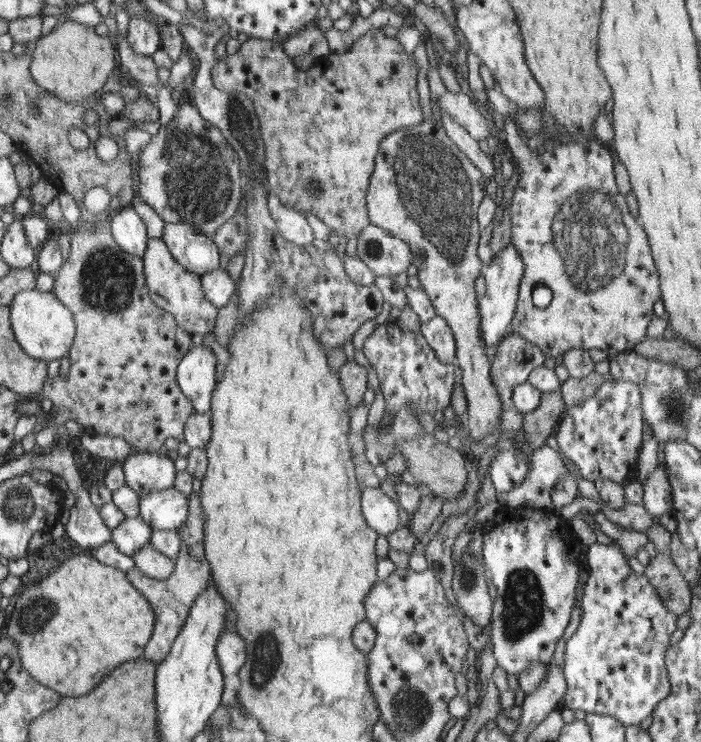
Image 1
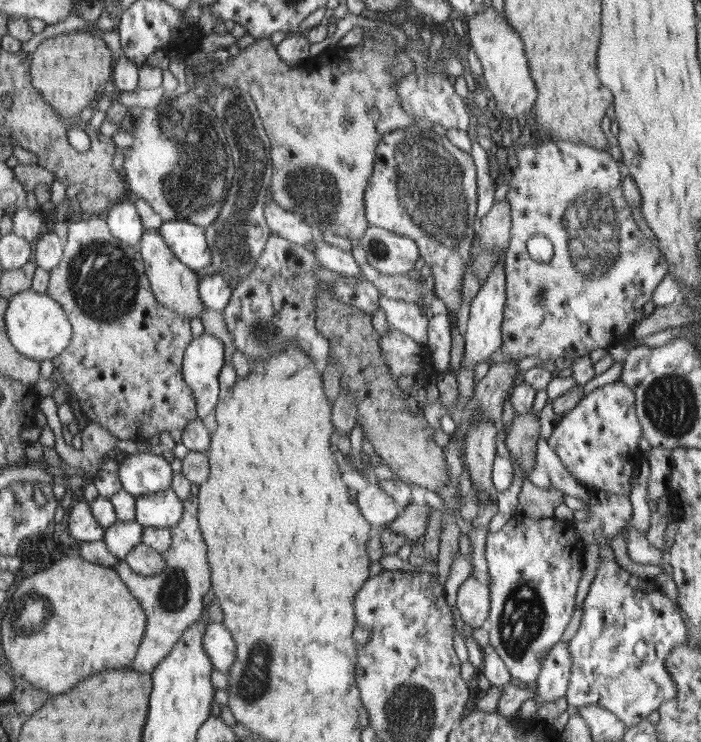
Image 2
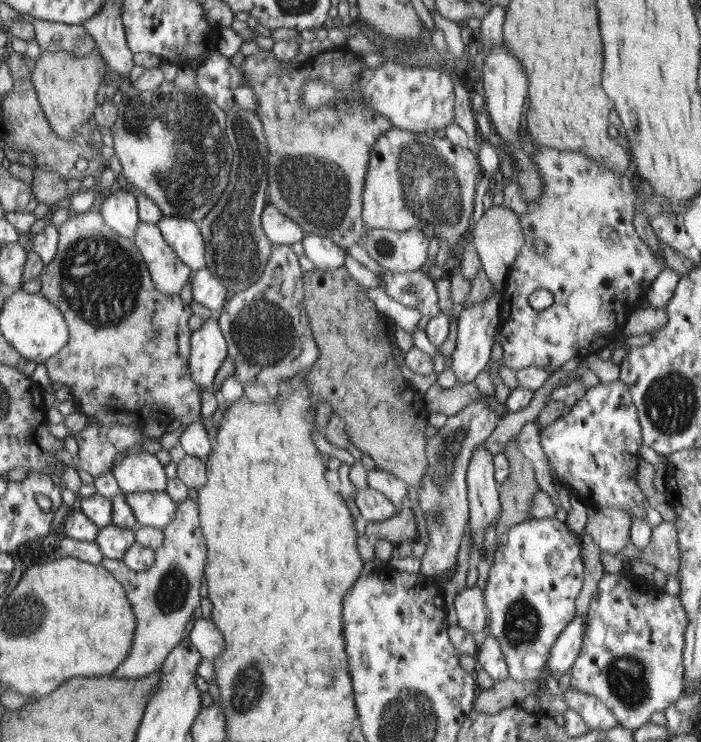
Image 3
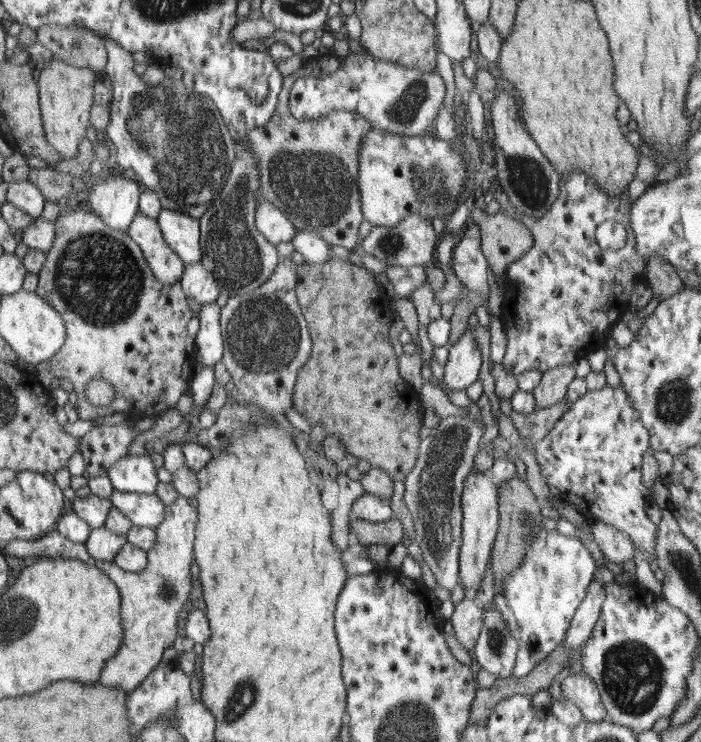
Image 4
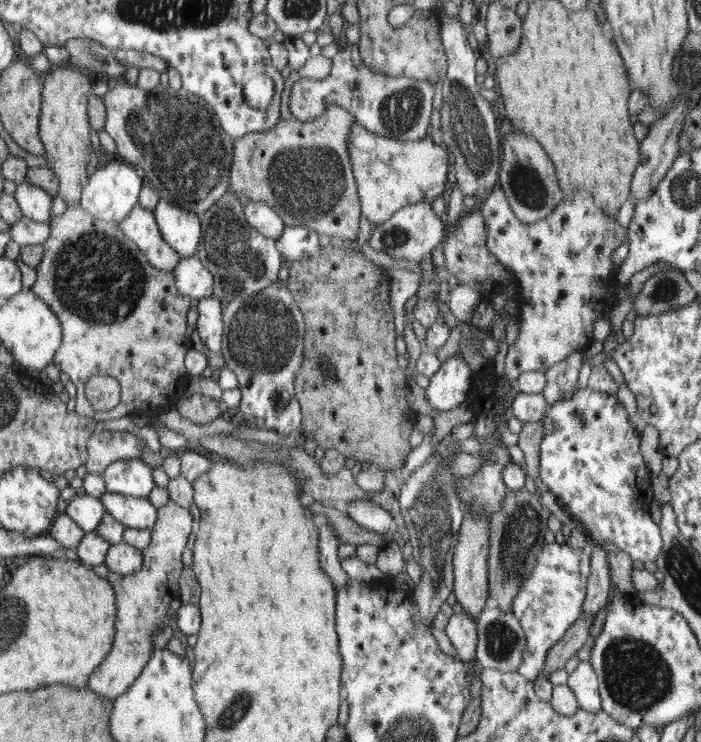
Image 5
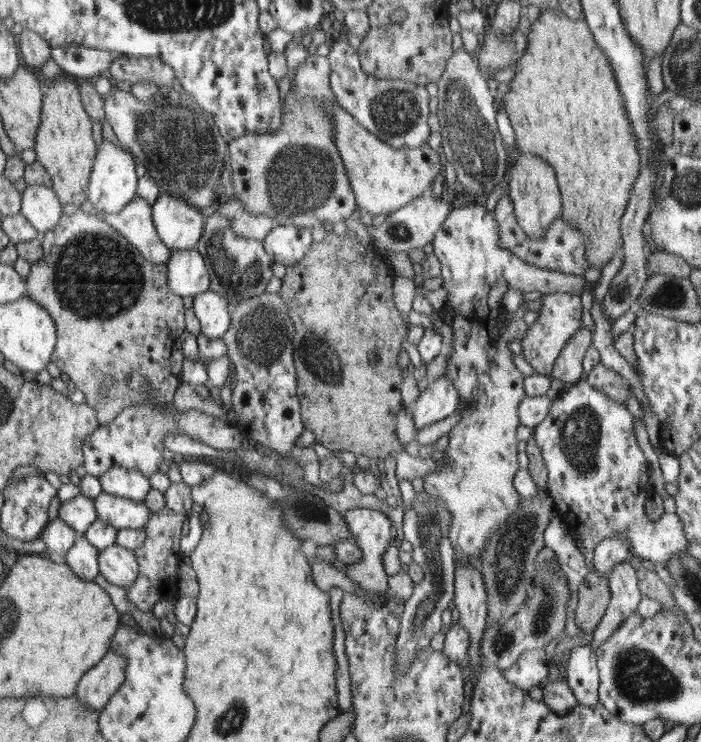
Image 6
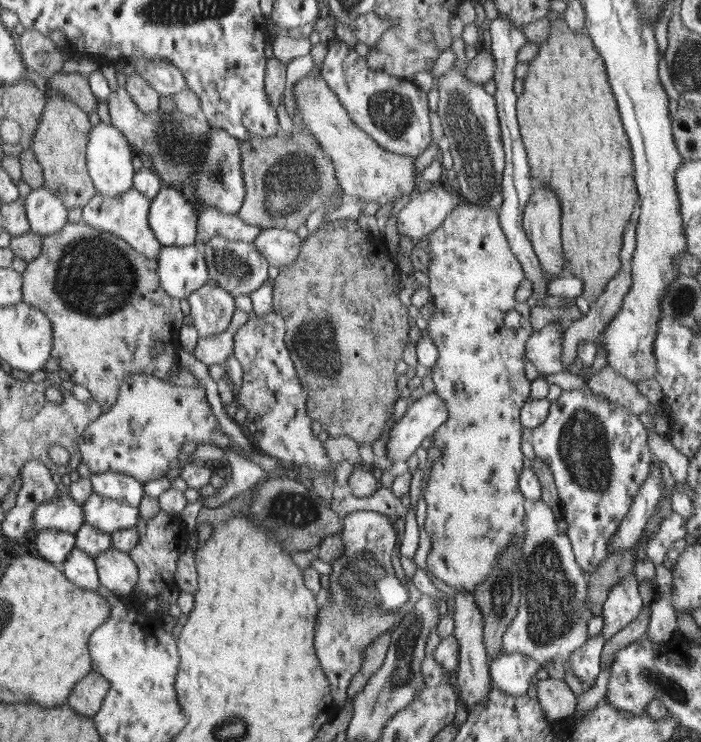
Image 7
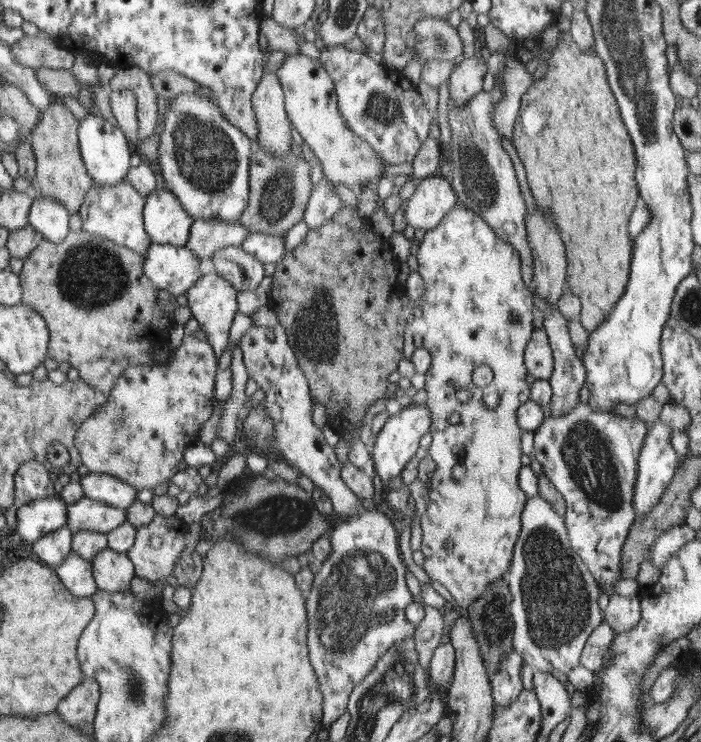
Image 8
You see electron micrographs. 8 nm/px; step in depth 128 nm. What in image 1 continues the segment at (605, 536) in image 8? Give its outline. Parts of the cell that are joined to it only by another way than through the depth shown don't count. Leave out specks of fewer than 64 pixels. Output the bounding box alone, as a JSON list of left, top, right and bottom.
[554,379,644,484]

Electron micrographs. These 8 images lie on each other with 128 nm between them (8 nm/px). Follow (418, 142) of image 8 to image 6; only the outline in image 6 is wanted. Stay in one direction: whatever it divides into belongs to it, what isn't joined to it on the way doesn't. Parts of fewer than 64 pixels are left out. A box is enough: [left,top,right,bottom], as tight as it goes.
[328,39,430,149]

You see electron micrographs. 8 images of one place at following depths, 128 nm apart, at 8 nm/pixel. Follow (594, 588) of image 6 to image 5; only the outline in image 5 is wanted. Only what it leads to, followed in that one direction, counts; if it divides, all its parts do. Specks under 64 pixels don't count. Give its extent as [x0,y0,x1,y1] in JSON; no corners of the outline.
[541,616,594,679]

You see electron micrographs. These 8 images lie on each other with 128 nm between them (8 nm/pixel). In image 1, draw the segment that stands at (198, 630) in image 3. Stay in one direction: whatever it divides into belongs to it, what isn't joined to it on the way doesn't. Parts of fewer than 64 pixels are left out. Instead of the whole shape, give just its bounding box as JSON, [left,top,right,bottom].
[217,630,247,679]

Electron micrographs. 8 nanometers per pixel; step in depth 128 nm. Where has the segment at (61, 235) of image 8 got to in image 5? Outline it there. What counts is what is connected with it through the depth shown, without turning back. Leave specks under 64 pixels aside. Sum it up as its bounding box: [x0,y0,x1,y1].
[13,182,52,222]

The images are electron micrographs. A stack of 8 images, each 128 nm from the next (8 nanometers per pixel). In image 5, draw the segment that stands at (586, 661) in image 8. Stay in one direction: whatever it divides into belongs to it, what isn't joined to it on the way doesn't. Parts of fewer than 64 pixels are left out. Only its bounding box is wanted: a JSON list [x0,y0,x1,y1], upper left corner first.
[567,661,601,713]

